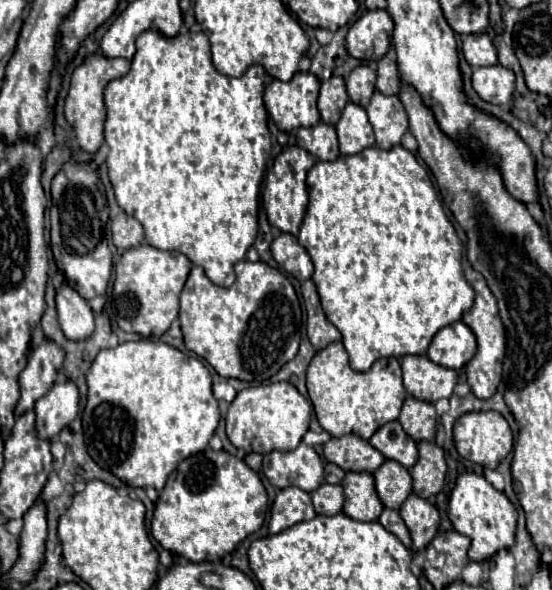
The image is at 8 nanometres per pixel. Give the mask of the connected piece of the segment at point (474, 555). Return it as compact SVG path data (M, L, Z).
M464 473L456 479L456 487L450 495L448 517L458 533L470 537L472 545L468 551L468 559L474 563L482 563L482 561L494 557L500 549L510 549L516 543L514 531L516 531L518 513L516 513L514 505L508 501L508 497L504 493L496 491L478 473Z

